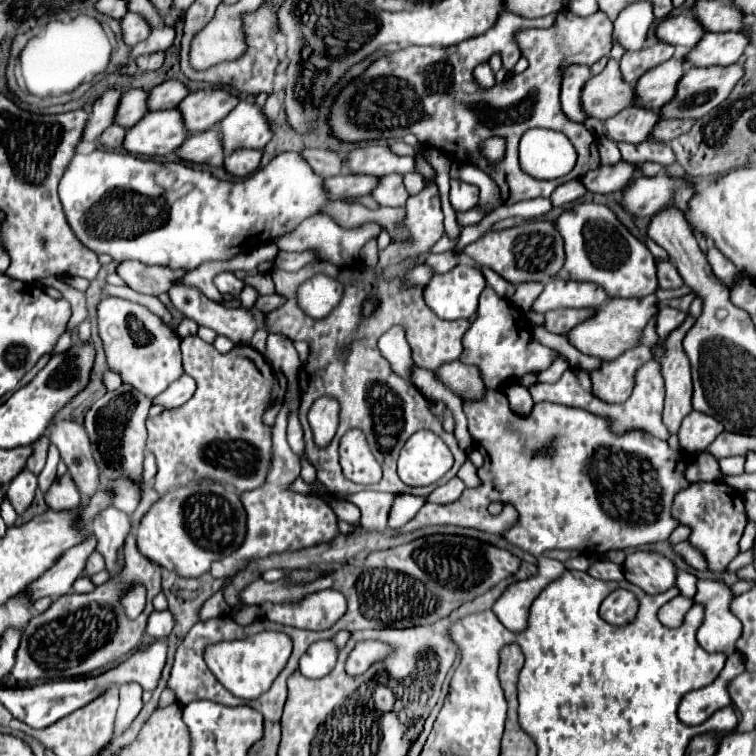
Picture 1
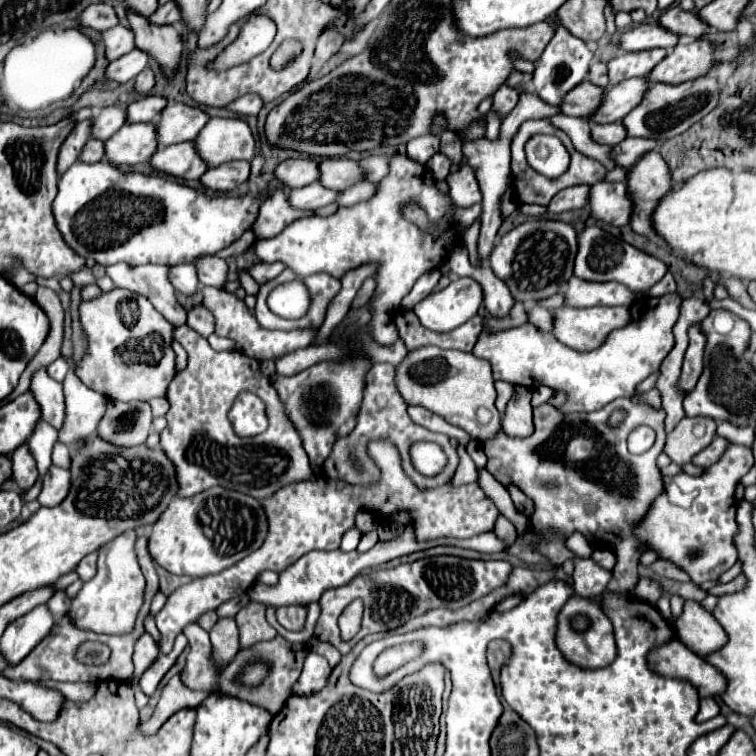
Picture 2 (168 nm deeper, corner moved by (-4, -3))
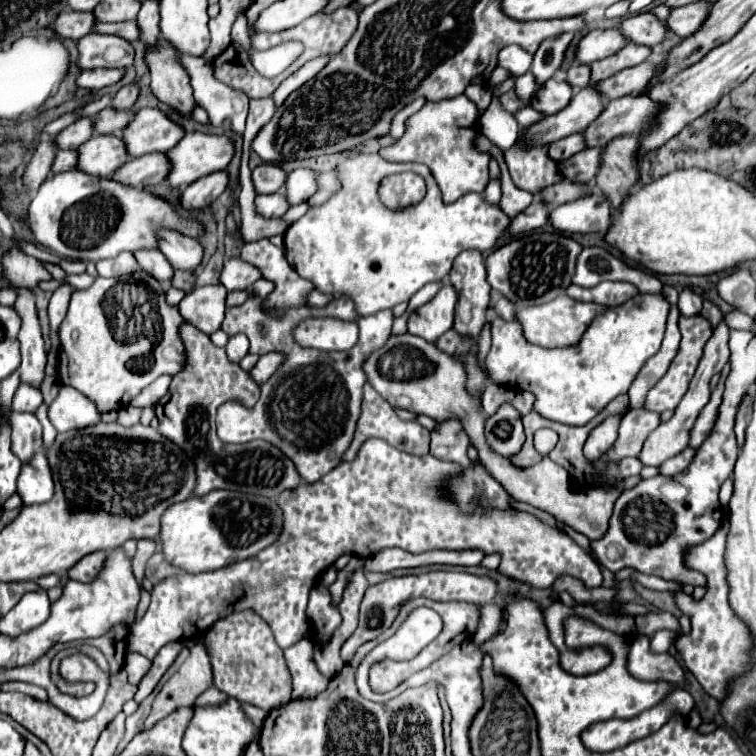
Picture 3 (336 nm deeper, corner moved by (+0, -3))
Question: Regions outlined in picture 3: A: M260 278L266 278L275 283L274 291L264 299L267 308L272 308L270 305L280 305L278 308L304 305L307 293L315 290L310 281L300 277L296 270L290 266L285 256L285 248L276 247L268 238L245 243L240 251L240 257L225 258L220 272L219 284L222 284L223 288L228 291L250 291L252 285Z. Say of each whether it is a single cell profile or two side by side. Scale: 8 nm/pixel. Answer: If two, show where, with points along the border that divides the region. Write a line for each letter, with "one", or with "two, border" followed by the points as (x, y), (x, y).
A: two, border (239, 257), (255, 267), (262, 277)

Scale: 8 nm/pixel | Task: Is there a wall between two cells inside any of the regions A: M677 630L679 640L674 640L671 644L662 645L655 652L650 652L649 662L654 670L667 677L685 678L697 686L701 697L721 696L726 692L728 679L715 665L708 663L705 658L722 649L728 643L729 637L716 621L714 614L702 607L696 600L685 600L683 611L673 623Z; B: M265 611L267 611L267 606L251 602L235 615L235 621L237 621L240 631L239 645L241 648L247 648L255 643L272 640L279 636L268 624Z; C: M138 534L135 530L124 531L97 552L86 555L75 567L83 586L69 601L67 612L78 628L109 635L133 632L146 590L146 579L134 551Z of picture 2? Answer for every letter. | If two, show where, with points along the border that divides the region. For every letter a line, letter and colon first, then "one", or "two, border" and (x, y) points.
A: two, border (679, 640), (692, 650), (704, 658)
B: one
C: two, border (97, 552), (96, 571), (91, 578), (83, 582)

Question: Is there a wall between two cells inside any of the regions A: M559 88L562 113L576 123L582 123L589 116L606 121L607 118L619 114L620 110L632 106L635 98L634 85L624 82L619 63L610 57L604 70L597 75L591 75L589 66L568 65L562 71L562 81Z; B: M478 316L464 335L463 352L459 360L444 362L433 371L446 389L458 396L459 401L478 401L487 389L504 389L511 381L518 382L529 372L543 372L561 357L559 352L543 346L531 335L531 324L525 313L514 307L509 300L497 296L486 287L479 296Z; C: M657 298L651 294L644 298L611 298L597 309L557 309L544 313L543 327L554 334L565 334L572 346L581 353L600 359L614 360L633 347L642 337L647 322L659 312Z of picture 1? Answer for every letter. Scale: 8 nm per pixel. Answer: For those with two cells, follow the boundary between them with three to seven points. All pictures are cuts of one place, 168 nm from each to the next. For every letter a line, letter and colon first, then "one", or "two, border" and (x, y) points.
A: two, border (591, 75), (581, 88), (580, 93), (581, 109), (586, 117)
B: two, border (459, 360), (466, 364), (475, 365), (487, 388)
C: two, border (595, 309), (584, 320), (574, 325), (566, 334)

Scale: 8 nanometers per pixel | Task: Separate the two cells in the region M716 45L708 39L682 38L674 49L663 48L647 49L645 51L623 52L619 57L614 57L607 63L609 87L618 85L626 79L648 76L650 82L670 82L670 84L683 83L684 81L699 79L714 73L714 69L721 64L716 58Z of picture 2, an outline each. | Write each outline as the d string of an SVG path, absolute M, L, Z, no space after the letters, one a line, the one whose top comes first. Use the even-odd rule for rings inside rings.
M682 38L647 76L653 84L659 82L677 84L699 79L714 73L714 69L721 64L715 53L716 45L708 39Z
M663 48L647 49L645 51L623 52L619 57L614 57L607 63L609 87L618 85L626 79L644 77L654 70L660 61L664 60L668 50Z

